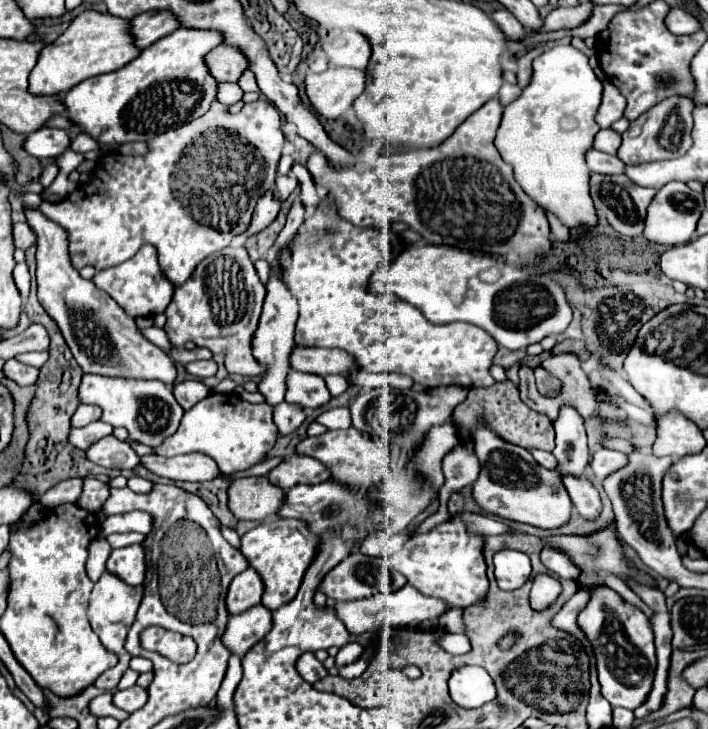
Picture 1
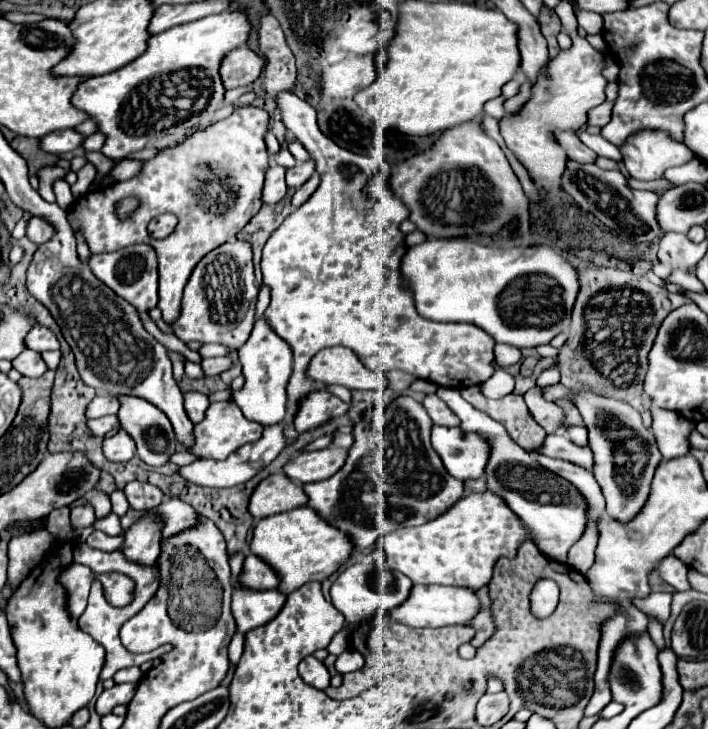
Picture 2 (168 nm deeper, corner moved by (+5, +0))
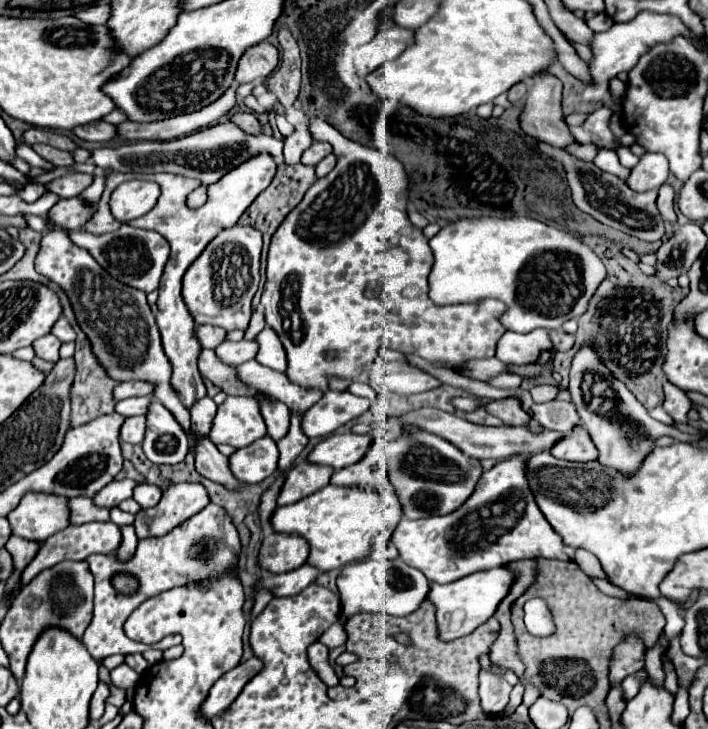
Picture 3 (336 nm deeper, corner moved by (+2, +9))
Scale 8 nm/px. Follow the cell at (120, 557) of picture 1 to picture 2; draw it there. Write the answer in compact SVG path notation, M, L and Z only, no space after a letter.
M144 516L136 524L132 524L124 534L126 540L122 546L122 554L126 556L126 560L140 566L152 566L160 550L160 528L162 524L154 516Z

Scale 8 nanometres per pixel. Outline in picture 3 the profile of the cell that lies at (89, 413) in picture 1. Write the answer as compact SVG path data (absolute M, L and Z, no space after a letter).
M125 381L125 383L117 385L117 389L113 391L113 395L117 397L117 401L121 401L121 399L127 399L127 397L151 395L153 389L155 389L155 385L147 383L147 381Z

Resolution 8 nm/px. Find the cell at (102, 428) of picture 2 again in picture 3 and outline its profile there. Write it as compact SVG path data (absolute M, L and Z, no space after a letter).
M153 395L149 397L129 397L129 399L123 399L115 405L115 411L125 415L125 417L131 417L131 415L145 415L149 405L155 401Z

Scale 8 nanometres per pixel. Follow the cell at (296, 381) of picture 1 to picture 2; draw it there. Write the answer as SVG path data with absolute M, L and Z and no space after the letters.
M312 390L304 398L300 398L300 404L294 416L294 428L296 432L306 432L310 428L324 424L334 416L344 414L346 410L348 410L348 404L342 402L338 396L326 390Z

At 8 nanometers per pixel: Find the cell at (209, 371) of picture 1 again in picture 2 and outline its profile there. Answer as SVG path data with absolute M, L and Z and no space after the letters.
M206 358L200 366L204 370L204 376L218 376L230 368L230 358Z

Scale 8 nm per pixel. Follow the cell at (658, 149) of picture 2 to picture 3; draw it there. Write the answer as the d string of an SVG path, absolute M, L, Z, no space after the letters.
M645 153L641 157L641 161L633 167L627 183L633 191L651 191L651 189L659 189L669 175L669 165L665 161L665 157L661 157L661 153Z

